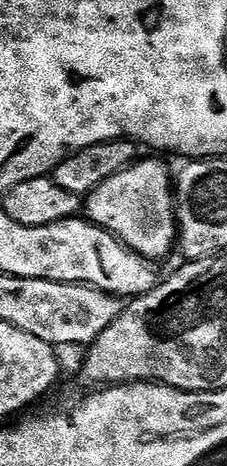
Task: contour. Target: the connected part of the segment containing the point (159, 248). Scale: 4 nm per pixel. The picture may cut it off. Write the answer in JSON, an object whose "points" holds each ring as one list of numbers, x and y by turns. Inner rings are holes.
{"points":[[144,158,132,163,122,172,110,176,93,194,86,198,86,217,96,226,101,226,119,239,124,246,140,257,149,260,164,258,178,242,178,198,174,193,174,174,168,171,156,158]]}

